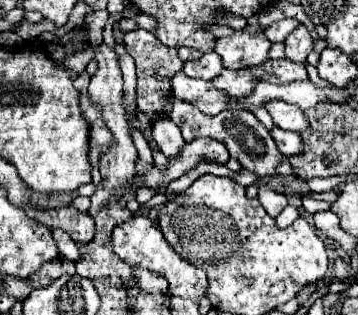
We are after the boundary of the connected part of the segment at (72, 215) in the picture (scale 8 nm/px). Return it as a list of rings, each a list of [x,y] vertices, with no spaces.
[[[72,205],[70,207],[62,207],[62,209],[48,209],[48,211],[40,211],[40,209],[26,209],[26,213],[50,227],[50,229],[62,229],[66,231],[76,243],[90,243],[94,239],[94,219],[90,219],[86,213],[76,211]]]

